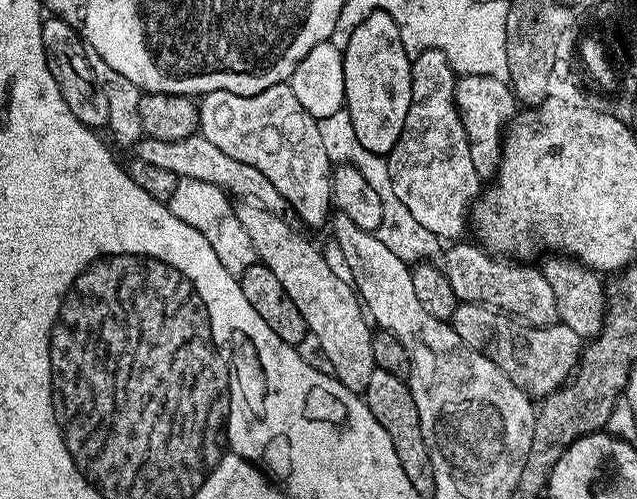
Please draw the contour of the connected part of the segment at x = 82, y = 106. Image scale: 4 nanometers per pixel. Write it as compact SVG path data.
M47 16L43 19L41 40L45 44L49 72L53 72L53 80L57 80L57 88L61 88L61 96L65 96L65 104L69 104L73 116L77 116L77 120L81 120L81 124L86 126L106 127L109 120L109 103L102 84L97 80L97 76L93 76L93 68L89 68L88 47L78 32L65 19Z

